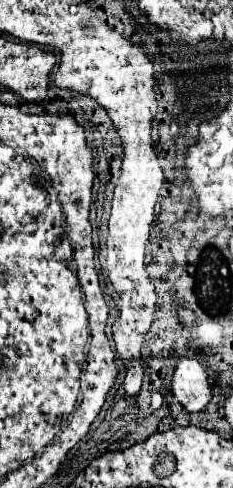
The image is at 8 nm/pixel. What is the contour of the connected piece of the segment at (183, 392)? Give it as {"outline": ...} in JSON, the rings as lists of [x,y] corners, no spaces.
{"outline":[[[195,358],[179,360],[171,390],[187,412],[203,412],[209,404],[209,398],[213,398],[209,374]]]}

